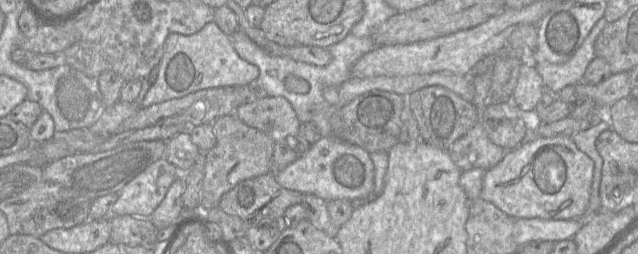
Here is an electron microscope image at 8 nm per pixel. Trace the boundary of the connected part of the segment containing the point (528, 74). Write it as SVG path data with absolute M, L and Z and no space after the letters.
M523 60L512 102L525 114L532 115L544 88L543 80L530 60Z

